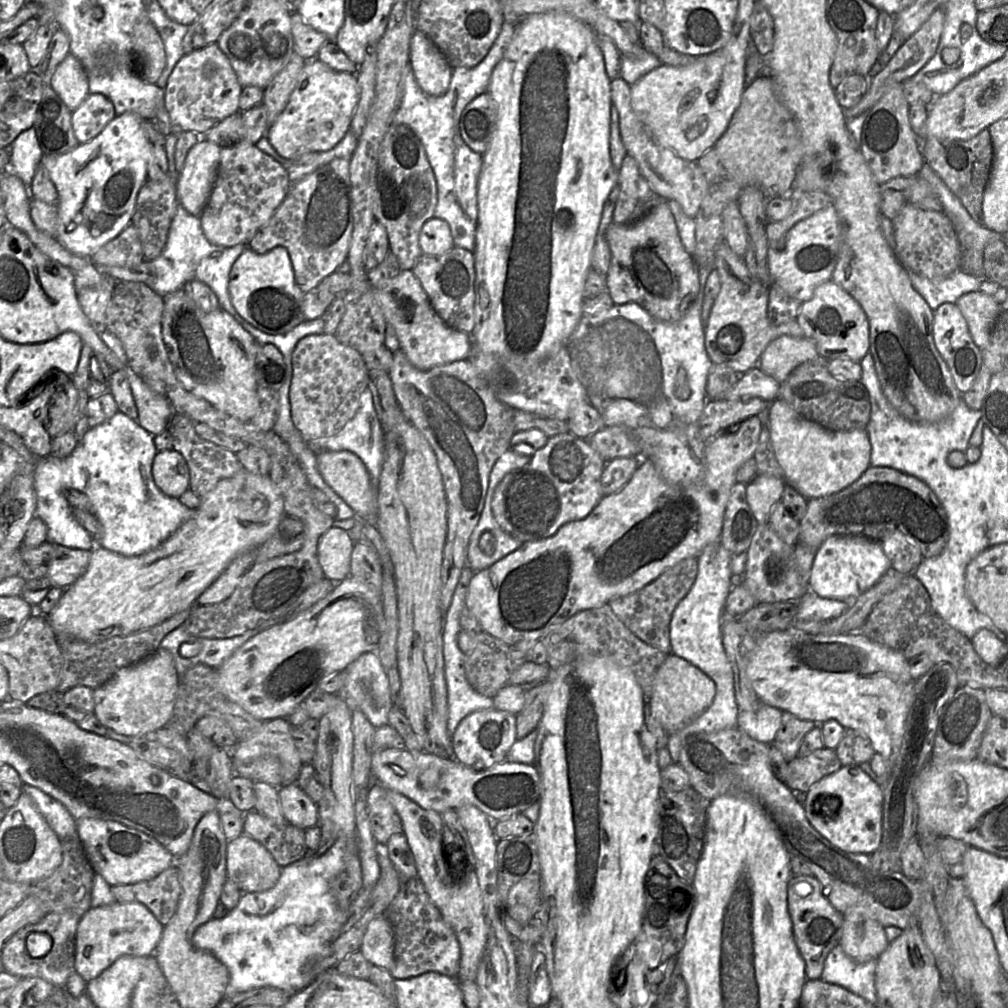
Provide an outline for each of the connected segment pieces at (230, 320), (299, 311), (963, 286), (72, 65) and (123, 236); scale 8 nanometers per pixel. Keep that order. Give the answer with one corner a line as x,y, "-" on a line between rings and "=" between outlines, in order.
183,289
163,297
162,338
168,359
181,385
219,411
250,422
259,400
256,381
258,343
227,311
204,312
=
282,246
265,254
257,254
247,247
231,267
228,290
237,314
267,334
284,334
305,321
302,306
305,293
295,283
288,251
=
906,268
906,272
914,289
933,311
943,303
955,303
962,295
979,291
983,280
962,270
933,279
920,276
909,268
=
70,53
54,71
50,84
71,112
89,95
88,74
80,61
=
131,224
88,259
95,266
127,268
137,266
145,261
137,230

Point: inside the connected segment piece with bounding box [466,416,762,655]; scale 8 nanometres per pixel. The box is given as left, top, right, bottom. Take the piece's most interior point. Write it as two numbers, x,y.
631,537

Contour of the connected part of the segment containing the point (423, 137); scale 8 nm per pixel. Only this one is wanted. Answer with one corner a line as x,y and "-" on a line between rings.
503,21
501,30
483,60
474,67
455,67
449,87
440,96
426,94
419,87
411,65
405,69
404,94
393,124
409,126
422,142
437,184
434,217
446,221
455,247
474,251
478,220
477,184
482,155
472,151
463,141
460,117
464,108
478,95
487,92
492,72
501,61
515,34
515,25

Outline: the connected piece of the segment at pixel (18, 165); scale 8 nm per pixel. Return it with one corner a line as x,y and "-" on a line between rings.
32,127
23,131
13,141
9,155
10,166
6,172
12,172
29,189
43,156
36,132

